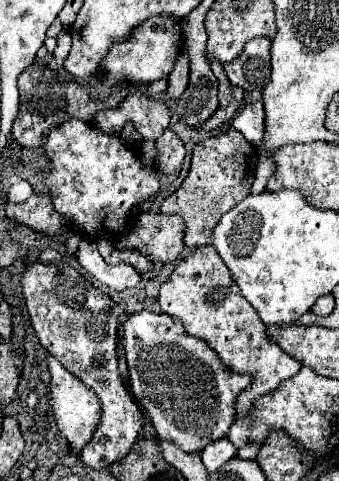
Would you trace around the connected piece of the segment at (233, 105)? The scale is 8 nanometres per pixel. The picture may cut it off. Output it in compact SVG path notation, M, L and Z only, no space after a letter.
M211 61L210 66L213 74L219 80L219 108L215 110L215 114L205 124L199 127L199 132L205 132L205 130L209 132L209 130L219 128L225 122L231 122L235 112L239 110L239 106L243 106L243 102L245 102L243 90L239 90L237 86L231 86L227 82L227 76L223 74L223 66L218 61Z

